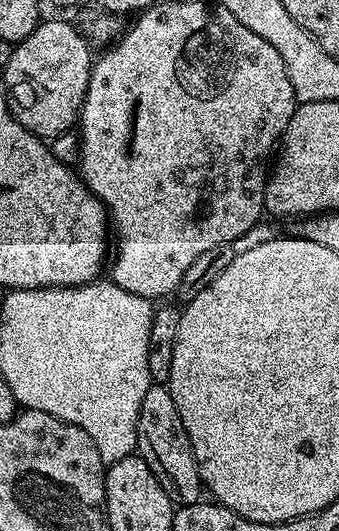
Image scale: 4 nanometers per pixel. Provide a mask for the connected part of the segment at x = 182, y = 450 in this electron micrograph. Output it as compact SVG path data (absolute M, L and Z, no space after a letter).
M151 386L147 394L143 394L143 406L139 406L137 419L136 455L151 466L151 474L159 478L159 486L163 486L174 505L195 504L202 499L203 485L195 454L191 450L187 430L183 430L183 418L179 418L179 410L175 410L175 398L171 398L168 387Z

